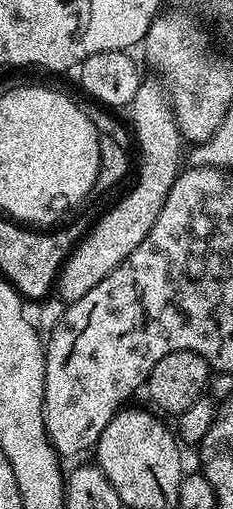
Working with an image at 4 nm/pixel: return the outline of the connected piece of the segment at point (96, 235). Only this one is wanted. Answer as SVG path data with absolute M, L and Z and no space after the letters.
M142 78L127 111L135 147L137 143L138 149L141 150L141 164L138 167L136 164L135 167L137 180L134 181L133 188L114 207L107 208L98 217L97 224L86 230L73 252L65 258L61 273L57 276L55 291L65 298L66 304L87 297L87 293L91 293L91 289L95 289L95 285L99 285L103 277L107 277L131 253L135 253L139 241L143 241L151 225L155 225L155 217L159 217L159 209L163 209L163 201L167 201L171 185L175 185L183 170L183 140L181 131L177 128L173 106L169 104L169 93L160 78L152 78Z

